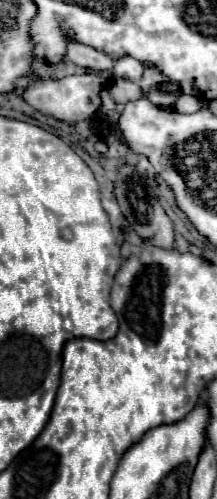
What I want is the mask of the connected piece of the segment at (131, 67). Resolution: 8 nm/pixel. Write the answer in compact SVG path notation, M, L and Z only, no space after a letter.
M124 56L114 62L114 76L120 76L132 82L138 82L142 78L142 70L144 70L144 64L132 56Z

